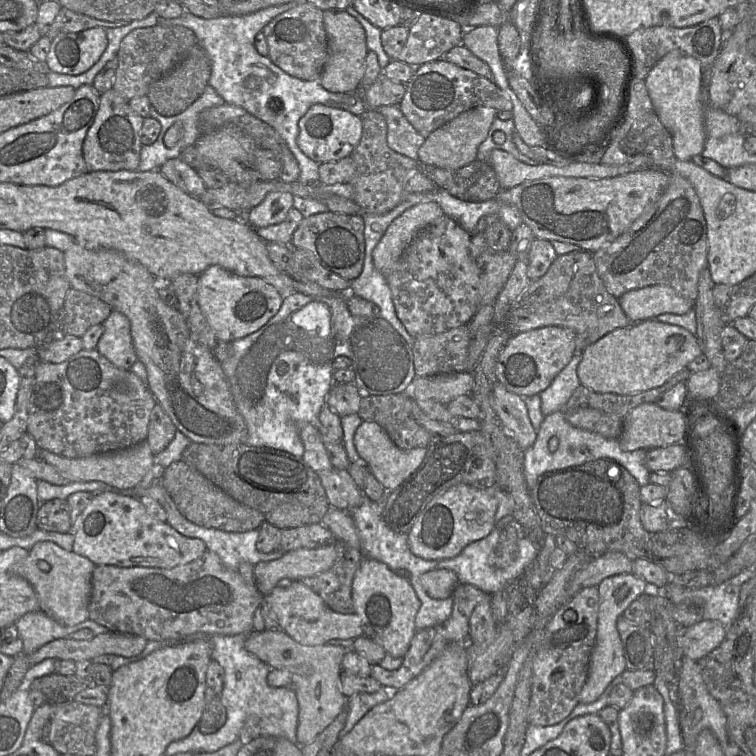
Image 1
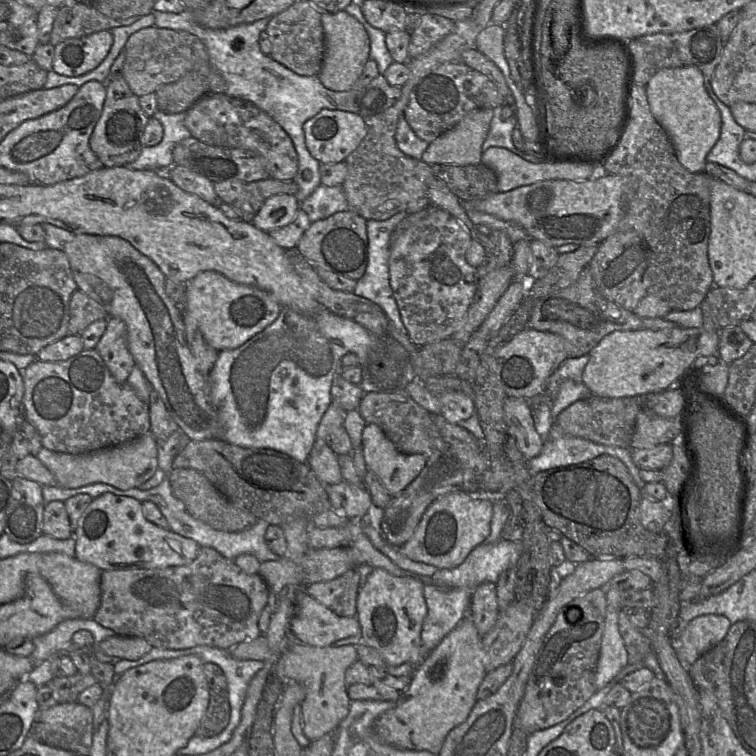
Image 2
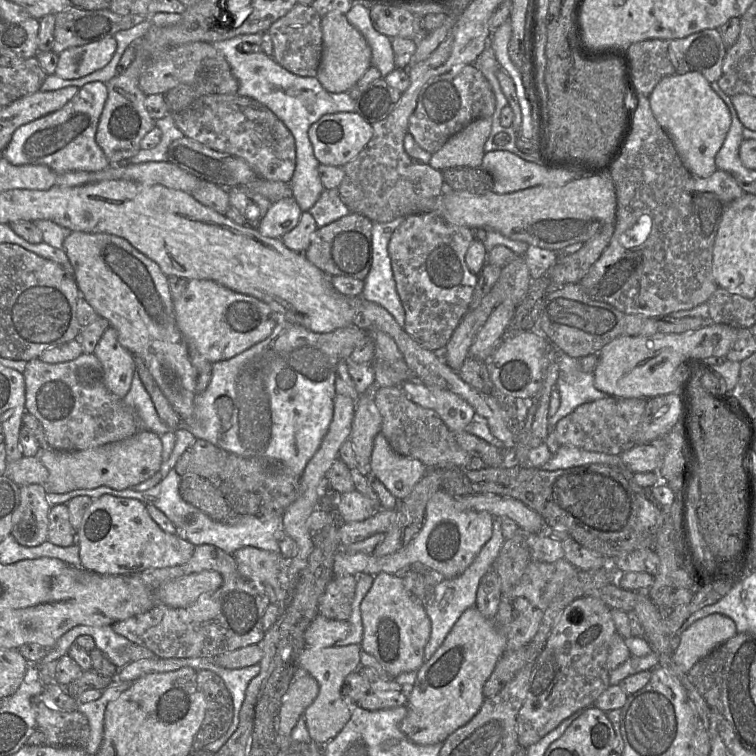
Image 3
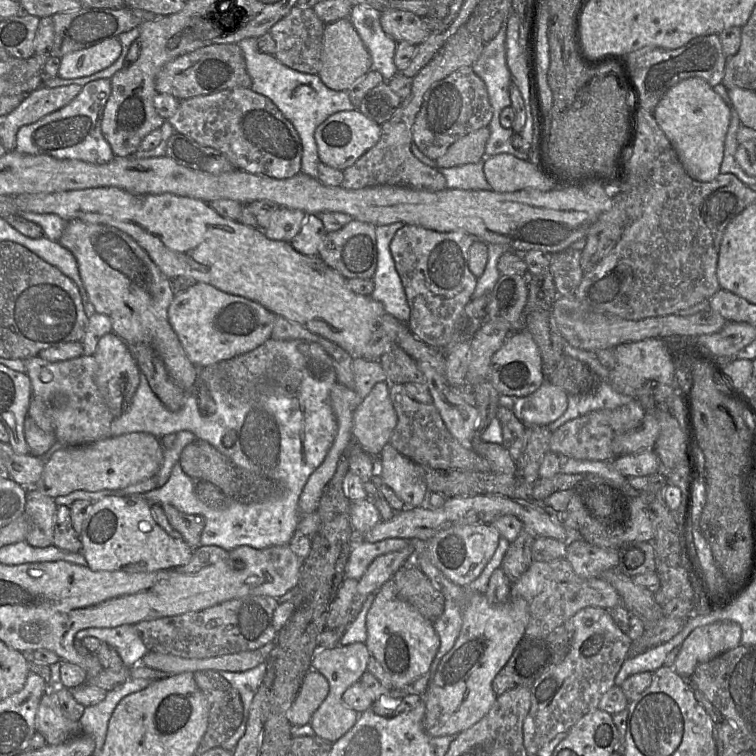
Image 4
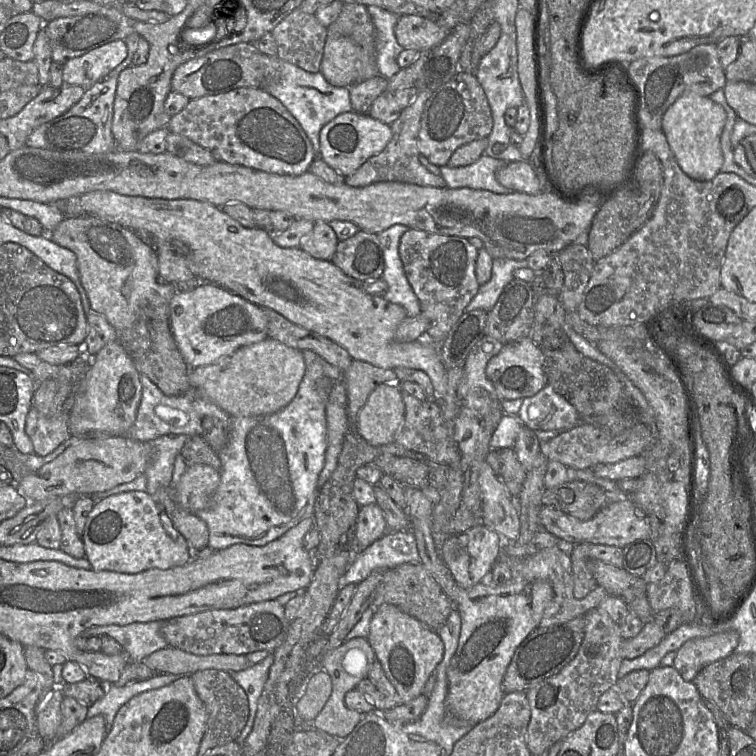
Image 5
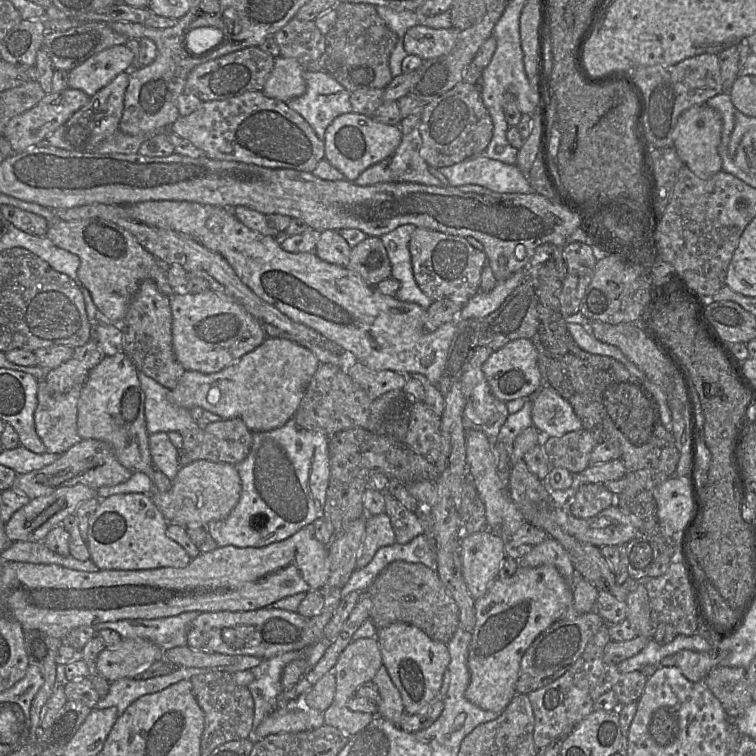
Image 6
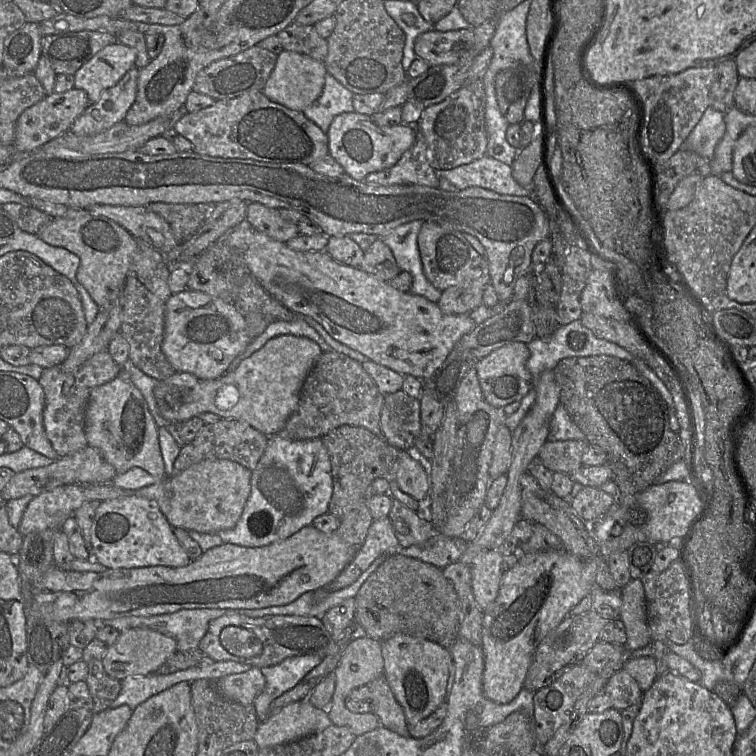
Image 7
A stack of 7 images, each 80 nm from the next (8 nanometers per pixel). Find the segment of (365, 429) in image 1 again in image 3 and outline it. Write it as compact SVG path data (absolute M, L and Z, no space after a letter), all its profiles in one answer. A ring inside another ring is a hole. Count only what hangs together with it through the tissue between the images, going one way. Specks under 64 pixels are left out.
M382 431L374 439L369 468L398 500L411 493L428 469L421 461L397 453Z

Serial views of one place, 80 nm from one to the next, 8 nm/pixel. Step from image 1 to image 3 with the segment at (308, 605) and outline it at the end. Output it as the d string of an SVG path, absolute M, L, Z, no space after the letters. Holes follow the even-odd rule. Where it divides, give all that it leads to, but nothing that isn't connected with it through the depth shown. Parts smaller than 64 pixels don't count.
M318 614L305 631L307 647L332 647L337 641L346 638L351 631L348 620L332 620Z

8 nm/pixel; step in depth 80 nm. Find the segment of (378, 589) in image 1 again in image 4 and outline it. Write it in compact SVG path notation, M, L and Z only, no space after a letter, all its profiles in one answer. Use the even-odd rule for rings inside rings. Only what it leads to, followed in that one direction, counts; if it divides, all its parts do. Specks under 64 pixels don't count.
M393 579L387 581L374 595L366 617L367 648L390 676L397 690L404 690L428 673L438 652L440 639L433 623L396 594Z

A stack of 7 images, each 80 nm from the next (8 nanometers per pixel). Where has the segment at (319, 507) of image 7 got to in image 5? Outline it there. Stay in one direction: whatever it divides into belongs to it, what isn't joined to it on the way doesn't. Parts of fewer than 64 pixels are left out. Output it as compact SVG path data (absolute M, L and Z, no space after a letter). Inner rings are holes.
M311 350L302 351L305 374L293 400L281 410L262 416L229 415L229 440L218 453L222 468L218 487L209 499L208 505L195 514L207 525L208 546L215 551L234 544L264 546L279 539L301 520L314 515L314 505L319 488L317 481L325 464L328 448L328 425L326 403L334 380L329 380L323 370L321 358Z

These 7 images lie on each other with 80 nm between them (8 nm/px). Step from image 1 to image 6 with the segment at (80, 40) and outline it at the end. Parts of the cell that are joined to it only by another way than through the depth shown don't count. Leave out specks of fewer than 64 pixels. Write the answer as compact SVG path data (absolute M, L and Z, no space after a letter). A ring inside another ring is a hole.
M126 44L106 48L69 71L68 87L80 89L91 97L121 72L132 70L133 59L134 54Z

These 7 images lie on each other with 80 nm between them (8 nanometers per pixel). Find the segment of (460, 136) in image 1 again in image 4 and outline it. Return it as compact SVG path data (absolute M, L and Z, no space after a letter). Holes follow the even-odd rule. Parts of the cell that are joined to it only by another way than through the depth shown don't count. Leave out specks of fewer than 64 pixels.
M488 126L460 138L447 149L443 156L436 160L437 168L451 168L478 163L483 158L489 136Z

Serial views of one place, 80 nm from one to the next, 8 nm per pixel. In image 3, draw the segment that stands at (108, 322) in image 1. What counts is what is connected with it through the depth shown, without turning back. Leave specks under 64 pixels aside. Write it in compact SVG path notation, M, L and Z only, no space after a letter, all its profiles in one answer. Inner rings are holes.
M111 326L101 336L94 354L103 367L107 389L123 400L129 392L136 370L135 357L120 344L117 332Z

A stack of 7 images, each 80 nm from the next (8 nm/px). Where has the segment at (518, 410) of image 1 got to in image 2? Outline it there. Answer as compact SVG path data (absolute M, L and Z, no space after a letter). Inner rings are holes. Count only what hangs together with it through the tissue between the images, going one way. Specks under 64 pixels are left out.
M508 396L504 402L504 421L507 433L516 441L518 449L530 460L543 448L543 439L538 434L528 400Z

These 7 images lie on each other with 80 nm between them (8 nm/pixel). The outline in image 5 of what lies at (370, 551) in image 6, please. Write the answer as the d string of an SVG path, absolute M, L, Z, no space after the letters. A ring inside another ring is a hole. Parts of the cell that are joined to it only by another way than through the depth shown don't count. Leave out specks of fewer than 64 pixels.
M377 503L360 507L355 529L358 552L367 548L387 532L387 521Z

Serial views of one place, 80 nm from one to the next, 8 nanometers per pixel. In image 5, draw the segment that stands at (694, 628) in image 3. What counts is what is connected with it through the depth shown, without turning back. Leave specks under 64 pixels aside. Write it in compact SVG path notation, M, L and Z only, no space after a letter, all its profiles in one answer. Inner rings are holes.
M737 631L688 640L676 651L673 667L684 680L693 682L704 667L734 653L738 643Z

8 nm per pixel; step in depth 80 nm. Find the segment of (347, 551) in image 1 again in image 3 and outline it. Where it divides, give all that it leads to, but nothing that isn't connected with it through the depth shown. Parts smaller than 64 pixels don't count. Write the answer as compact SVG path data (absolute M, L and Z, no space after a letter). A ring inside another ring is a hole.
M358 575L333 578L319 603L319 613L332 620L349 620L355 598Z

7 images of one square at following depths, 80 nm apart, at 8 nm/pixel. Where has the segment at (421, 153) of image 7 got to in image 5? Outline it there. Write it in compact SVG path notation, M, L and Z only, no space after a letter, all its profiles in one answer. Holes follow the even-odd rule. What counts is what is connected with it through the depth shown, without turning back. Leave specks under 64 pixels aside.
M417 91L414 101L402 109L397 120L390 124L392 138L379 154L372 156L363 163L354 173L345 177L344 183L352 187L364 187L377 182L401 182L418 186L436 188L446 187L446 182L441 176L434 175L419 161L418 133L420 120L427 100L433 91Z

